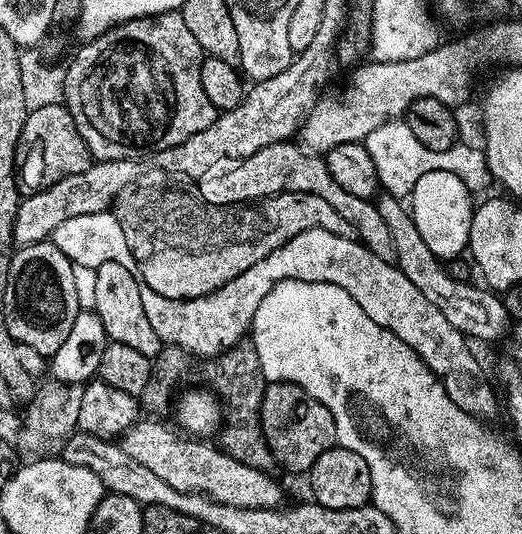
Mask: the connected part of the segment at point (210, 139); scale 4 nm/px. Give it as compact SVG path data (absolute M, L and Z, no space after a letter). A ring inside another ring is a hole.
M318 30L310 48L299 51L284 73L256 82L237 107L217 113L214 124L202 128L202 132L194 132L190 140L158 152L154 162L168 174L185 174L188 178L203 180L229 164L254 156L254 152L270 144L295 139L304 117L325 93L324 85L332 74L332 65L334 59L328 55L328 30Z

